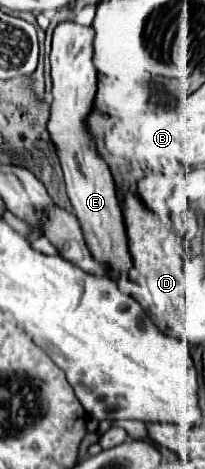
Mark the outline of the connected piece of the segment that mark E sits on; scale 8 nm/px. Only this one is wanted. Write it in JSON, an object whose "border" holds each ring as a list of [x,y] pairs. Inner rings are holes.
{"border":[[[74,19],[58,23],[52,39],[52,111],[48,131],[58,149],[66,191],[72,201],[74,213],[84,227],[84,237],[88,239],[88,247],[96,259],[104,259],[104,263],[112,263],[112,267],[132,267],[132,259],[126,247],[126,227],[122,207],[116,199],[114,181],[106,163],[98,157],[90,133],[86,131],[86,115],[92,109],[92,101],[96,95],[96,69],[94,69],[94,29],[92,25],[84,27]]]}

